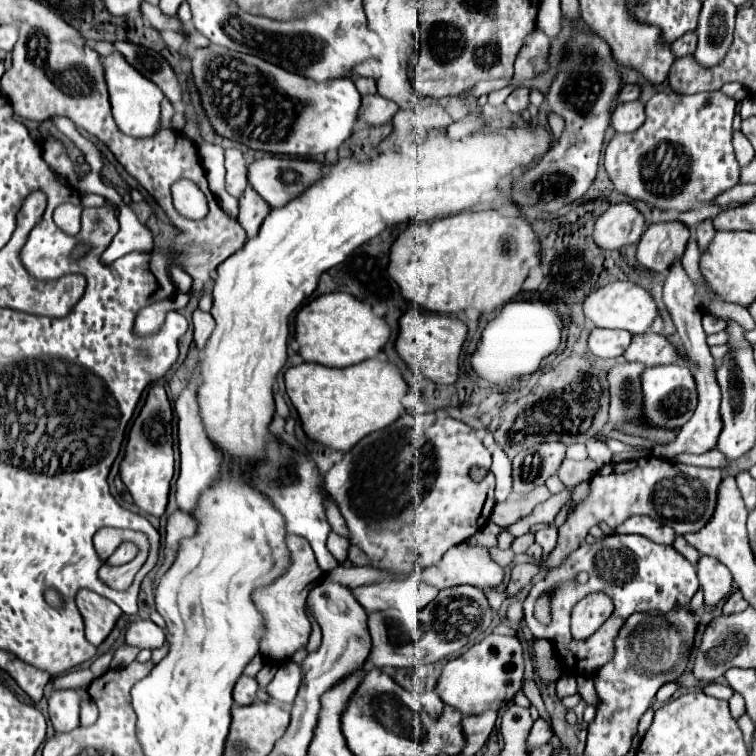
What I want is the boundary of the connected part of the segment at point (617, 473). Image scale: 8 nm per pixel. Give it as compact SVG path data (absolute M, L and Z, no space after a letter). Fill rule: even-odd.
M642 457L636 461L622 461L620 465L604 465L590 481L588 495L568 511L562 527L558 527L558 545L546 559L546 569L556 569L566 557L580 547L590 527L606 523L618 527L632 515L648 515L652 519L670 525L678 535L700 531L714 513L718 485L722 481L722 469L692 467L660 457Z

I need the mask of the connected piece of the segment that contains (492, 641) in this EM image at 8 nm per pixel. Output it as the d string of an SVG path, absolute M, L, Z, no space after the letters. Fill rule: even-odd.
M488 635L480 643L472 645L464 655L444 665L438 695L446 705L462 711L462 715L480 715L488 709L504 709L508 701L522 689L524 677L524 645L518 637Z

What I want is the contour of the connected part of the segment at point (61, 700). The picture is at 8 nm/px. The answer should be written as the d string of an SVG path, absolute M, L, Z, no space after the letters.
M74 689L52 691L48 699L48 709L50 709L50 721L56 733L68 733L80 725L78 721L80 697Z

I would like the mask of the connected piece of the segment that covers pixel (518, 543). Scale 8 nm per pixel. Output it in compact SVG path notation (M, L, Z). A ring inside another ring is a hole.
M530 531L530 533L522 535L522 537L518 537L518 539L514 541L514 547L512 547L512 549L522 555L522 553L526 553L526 549L528 549L532 543L534 543L534 531Z

